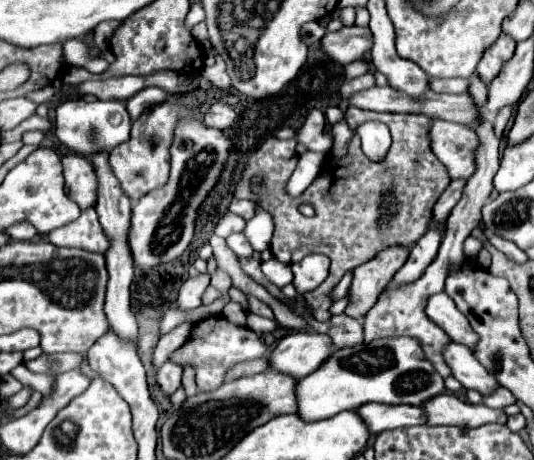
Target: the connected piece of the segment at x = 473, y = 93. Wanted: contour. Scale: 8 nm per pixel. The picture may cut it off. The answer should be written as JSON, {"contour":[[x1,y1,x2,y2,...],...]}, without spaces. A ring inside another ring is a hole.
{"contour":[[474,72,472,74,472,78,470,78,470,98,474,98,474,102,478,102,478,106,482,106,484,108,484,104,486,104,486,92,488,92,488,88,486,88,486,84,478,78,478,74]]}

